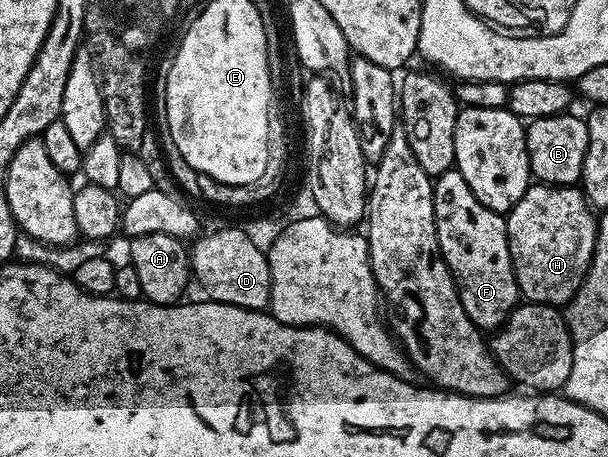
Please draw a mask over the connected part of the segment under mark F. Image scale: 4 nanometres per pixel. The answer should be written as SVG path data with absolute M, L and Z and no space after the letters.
M454 168L434 179L432 199L438 244L456 282L462 308L481 331L495 332L522 298L516 273L512 270L505 215L483 206L474 192L470 192L470 184L462 180L462 172Z

